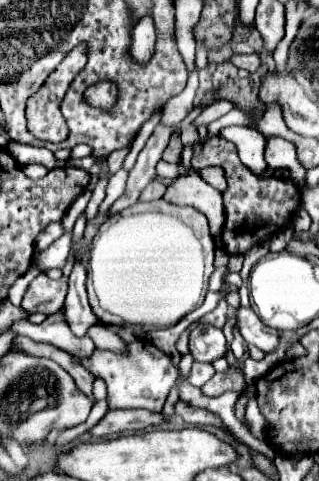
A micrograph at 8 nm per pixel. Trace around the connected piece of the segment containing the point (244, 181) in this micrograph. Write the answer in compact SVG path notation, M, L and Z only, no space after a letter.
M212 137L204 149L192 157L194 167L208 167L220 165L224 167L228 182L228 189L224 191L224 209L226 209L226 223L222 231L222 245L228 255L244 255L256 243L266 241L276 231L286 227L300 207L300 189L290 179L276 179L276 177L258 177L246 165L242 165L234 143Z

